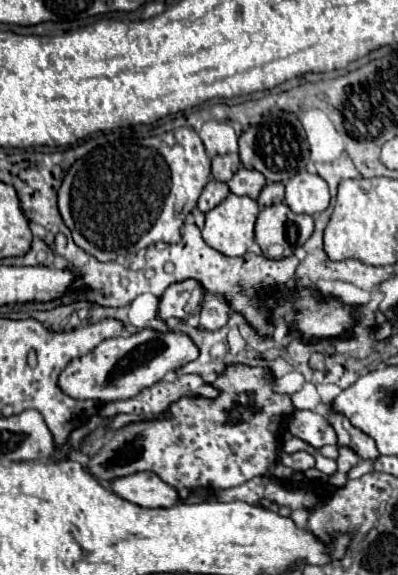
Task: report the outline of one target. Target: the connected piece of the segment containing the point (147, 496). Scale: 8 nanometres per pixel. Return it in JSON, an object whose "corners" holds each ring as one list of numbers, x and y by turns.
{"corners":[[137,472,109,482,109,488,123,500,143,508,169,508,179,496,153,472]]}

